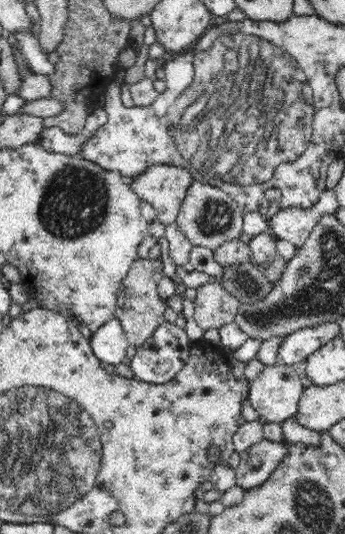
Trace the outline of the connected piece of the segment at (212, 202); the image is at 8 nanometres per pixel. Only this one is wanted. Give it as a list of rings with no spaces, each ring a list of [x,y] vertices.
[[[194,178],[180,204],[176,226],[180,232],[186,234],[192,246],[206,246],[210,250],[218,250],[224,242],[240,238],[240,234],[244,232],[244,216],[246,214],[242,214],[242,210],[230,194],[222,192],[220,188],[210,188],[208,184],[202,184],[198,178]]]

